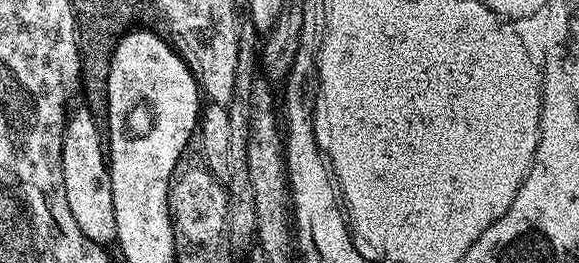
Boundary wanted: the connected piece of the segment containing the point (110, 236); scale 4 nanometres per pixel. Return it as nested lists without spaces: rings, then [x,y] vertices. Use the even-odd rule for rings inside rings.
[[[79,107],[70,112],[63,128],[63,152],[61,153],[61,165],[63,166],[63,184],[65,185],[65,201],[69,201],[69,210],[73,218],[77,220],[77,226],[89,241],[104,245],[114,244],[117,240],[117,213],[113,213],[113,189],[111,188],[111,172],[109,159],[105,154],[105,139],[101,134],[101,127],[95,124],[95,119]]]

